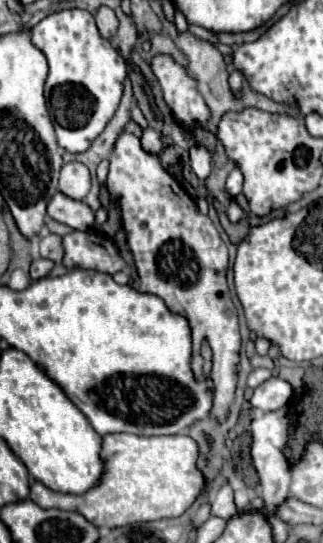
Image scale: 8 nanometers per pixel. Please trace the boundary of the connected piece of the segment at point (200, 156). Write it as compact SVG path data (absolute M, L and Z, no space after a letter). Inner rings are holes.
M190 148L190 160L192 160L192 170L198 176L198 180L206 180L212 172L212 160L210 152L206 148Z

